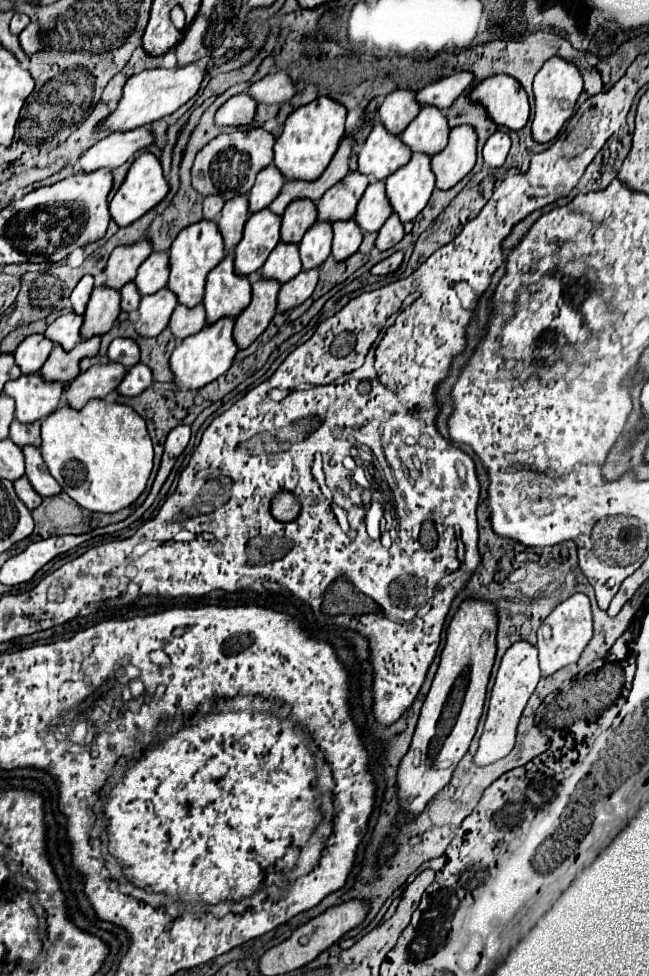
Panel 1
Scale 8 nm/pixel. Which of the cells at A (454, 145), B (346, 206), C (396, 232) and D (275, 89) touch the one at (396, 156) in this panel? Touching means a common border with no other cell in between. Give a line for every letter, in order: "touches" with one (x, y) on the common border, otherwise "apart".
A: apart
B: touches (364, 174)
C: apart
D: apart

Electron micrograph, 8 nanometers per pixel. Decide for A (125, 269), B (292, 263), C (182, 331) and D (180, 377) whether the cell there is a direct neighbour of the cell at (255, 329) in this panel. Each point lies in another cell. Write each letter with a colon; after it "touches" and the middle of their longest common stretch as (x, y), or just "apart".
A: apart
B: touches (271, 279)
C: apart
D: touches (232, 337)

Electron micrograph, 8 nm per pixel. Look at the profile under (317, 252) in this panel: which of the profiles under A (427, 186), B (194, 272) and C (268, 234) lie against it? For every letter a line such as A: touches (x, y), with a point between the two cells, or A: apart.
A: apart
B: apart
C: apart

